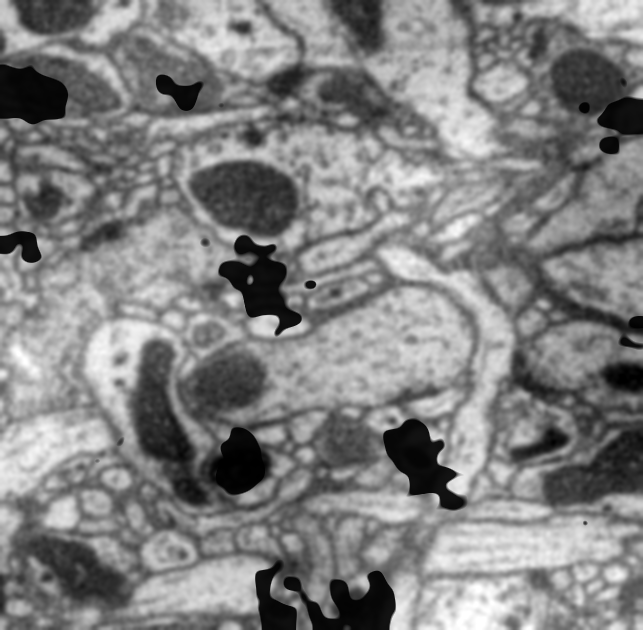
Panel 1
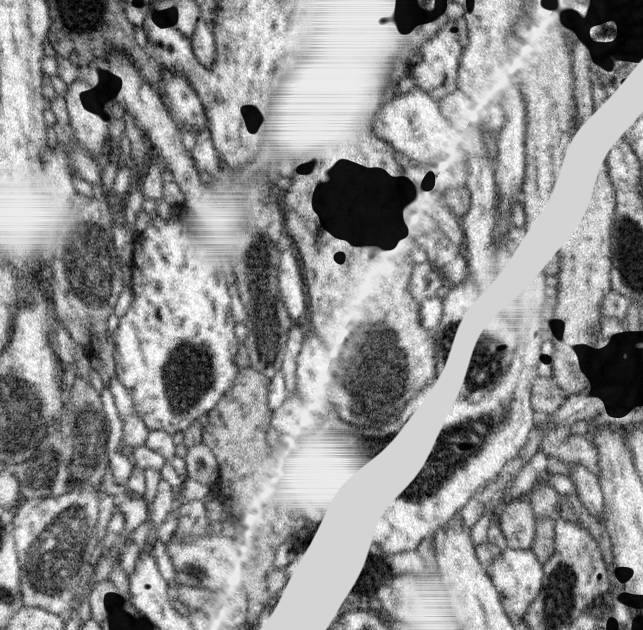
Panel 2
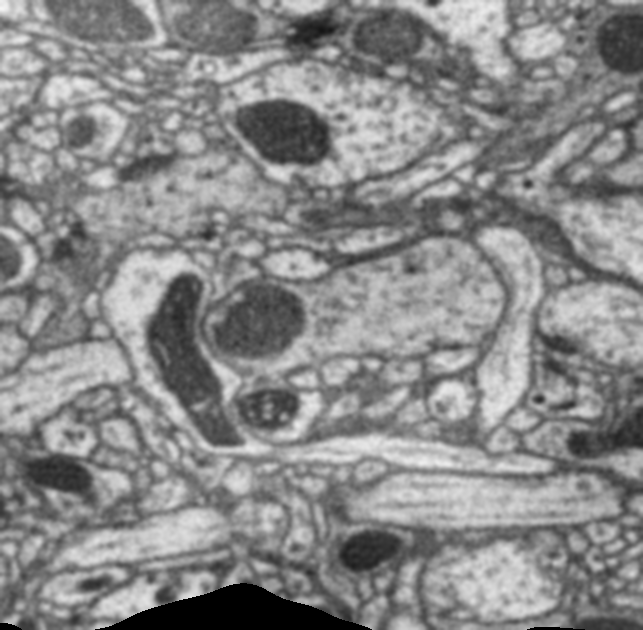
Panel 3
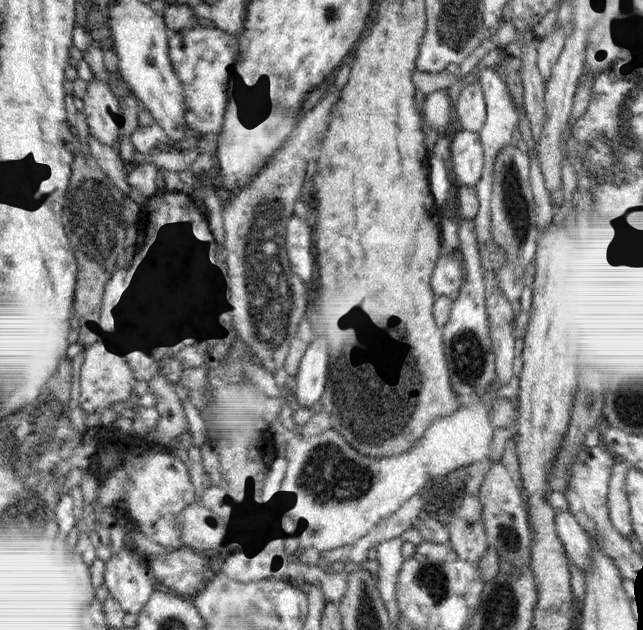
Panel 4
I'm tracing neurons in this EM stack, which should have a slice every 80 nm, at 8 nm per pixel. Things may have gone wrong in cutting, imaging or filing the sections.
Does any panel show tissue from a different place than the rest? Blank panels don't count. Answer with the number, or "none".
none

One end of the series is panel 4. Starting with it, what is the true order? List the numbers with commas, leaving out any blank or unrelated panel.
4, 2, 3, 1

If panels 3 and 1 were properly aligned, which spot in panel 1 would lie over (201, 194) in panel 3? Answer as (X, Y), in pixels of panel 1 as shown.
(165, 258)

